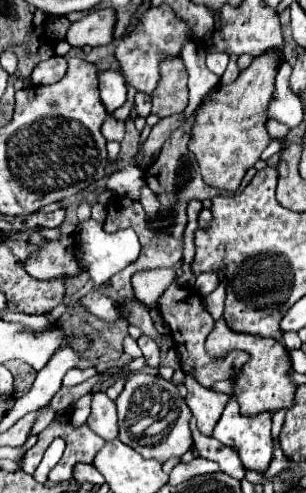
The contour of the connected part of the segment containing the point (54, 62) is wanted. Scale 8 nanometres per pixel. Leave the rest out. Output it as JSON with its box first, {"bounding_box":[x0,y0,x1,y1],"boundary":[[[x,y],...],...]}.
{"bounding_box":[31,56,67,86],"boundary":[[[53,56],[35,66],[31,80],[35,86],[47,86],[47,84],[55,84],[65,74],[67,74],[67,60],[61,56]]]}

